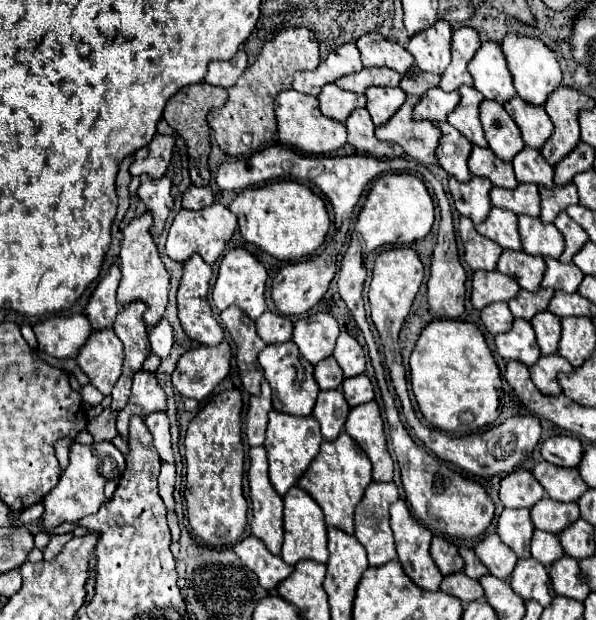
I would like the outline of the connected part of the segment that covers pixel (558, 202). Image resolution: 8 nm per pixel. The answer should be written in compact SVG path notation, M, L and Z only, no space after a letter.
M565 184L565 186L553 186L553 188L539 188L541 194L541 220L543 222L553 222L555 216L565 210L569 204L577 204L577 192L575 184Z

